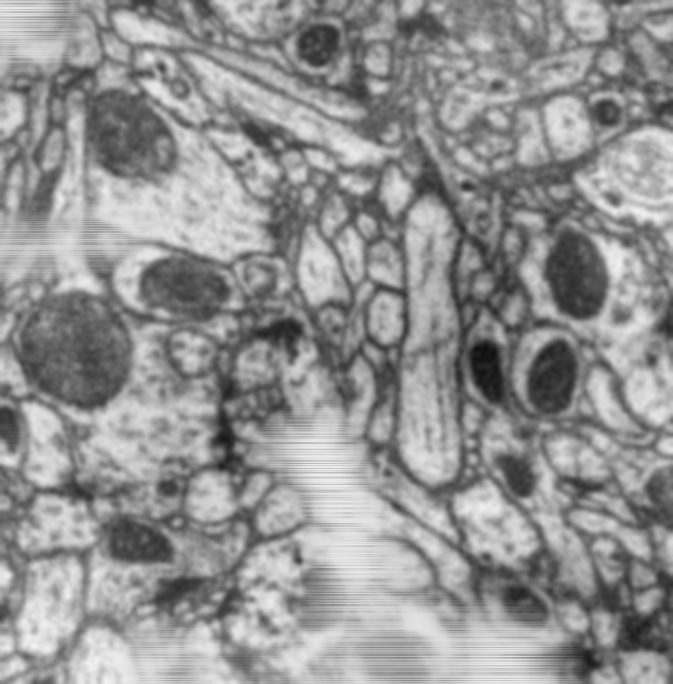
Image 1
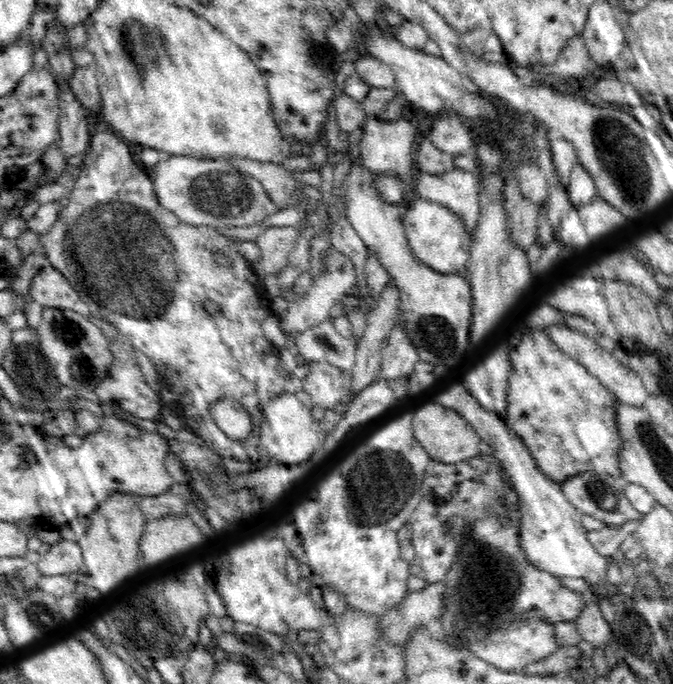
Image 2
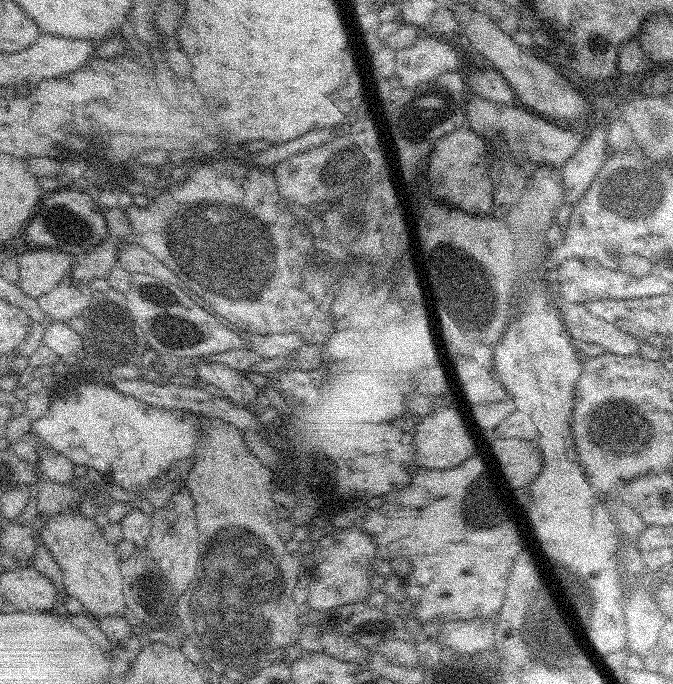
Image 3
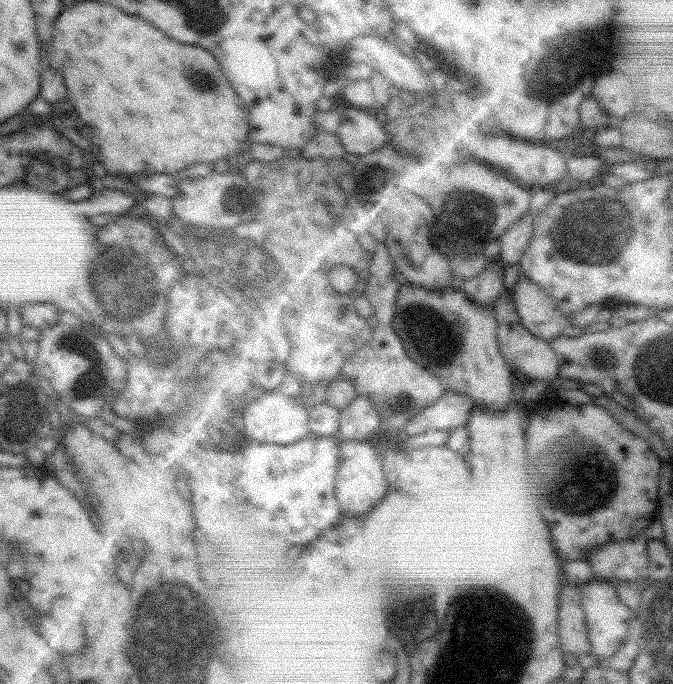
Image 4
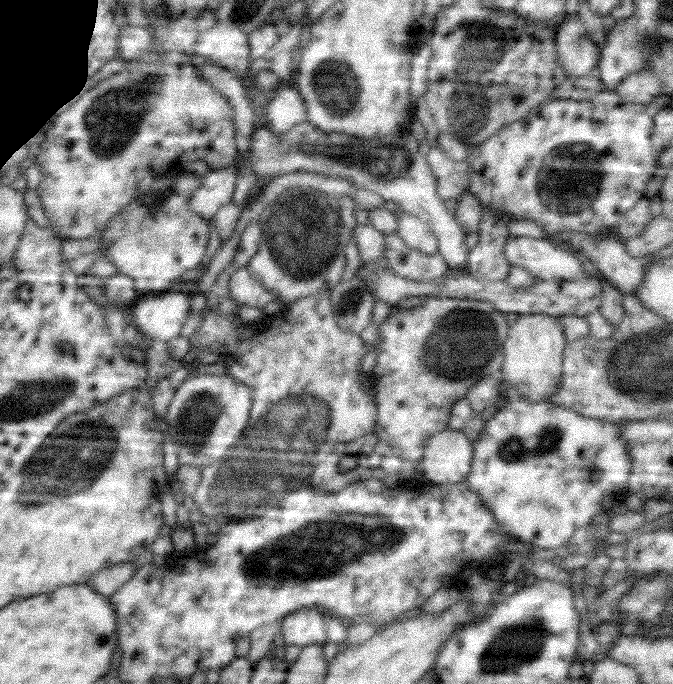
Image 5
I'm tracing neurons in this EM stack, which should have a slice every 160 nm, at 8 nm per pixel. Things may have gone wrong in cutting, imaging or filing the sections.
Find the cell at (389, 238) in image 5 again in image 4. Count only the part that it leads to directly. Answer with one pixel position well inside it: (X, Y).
(486, 289)

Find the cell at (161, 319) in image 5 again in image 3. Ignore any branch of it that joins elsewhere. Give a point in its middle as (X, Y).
(428, 57)

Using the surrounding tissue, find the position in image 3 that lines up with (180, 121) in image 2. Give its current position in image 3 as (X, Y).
(298, 115)

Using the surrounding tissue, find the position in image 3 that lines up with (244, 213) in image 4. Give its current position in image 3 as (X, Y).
(357, 159)

